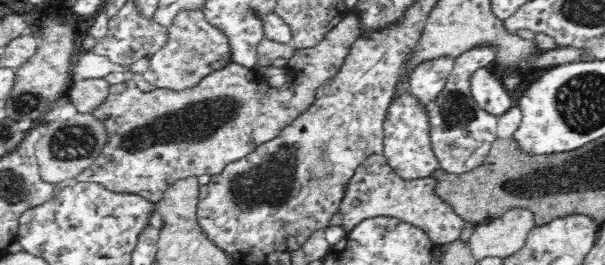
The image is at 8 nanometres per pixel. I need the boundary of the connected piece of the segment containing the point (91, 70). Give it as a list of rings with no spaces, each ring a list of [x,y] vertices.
[[[93,51],[87,54],[76,54],[72,64],[71,81],[78,81],[88,78],[105,78],[112,72],[127,73],[132,78],[133,74],[128,73],[128,67],[120,64],[113,64],[107,57],[95,54]]]

